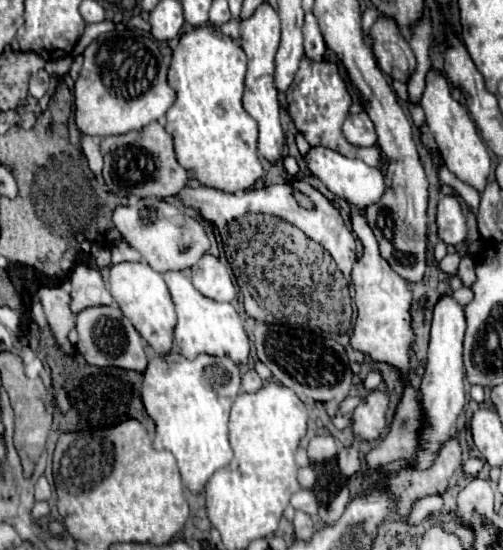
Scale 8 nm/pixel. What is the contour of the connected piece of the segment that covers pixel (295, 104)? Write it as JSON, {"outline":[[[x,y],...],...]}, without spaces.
{"outline":[[[302,58],[300,68],[294,76],[294,82],[290,84],[290,90],[286,92],[288,100],[288,112],[292,122],[296,124],[296,130],[306,136],[310,146],[326,146],[332,148],[348,158],[360,158],[368,166],[378,166],[380,164],[380,150],[378,148],[358,148],[352,146],[344,134],[342,134],[342,122],[346,120],[350,106],[352,106],[352,96],[346,88],[346,82],[340,76],[338,64],[332,60],[310,60]]]}

